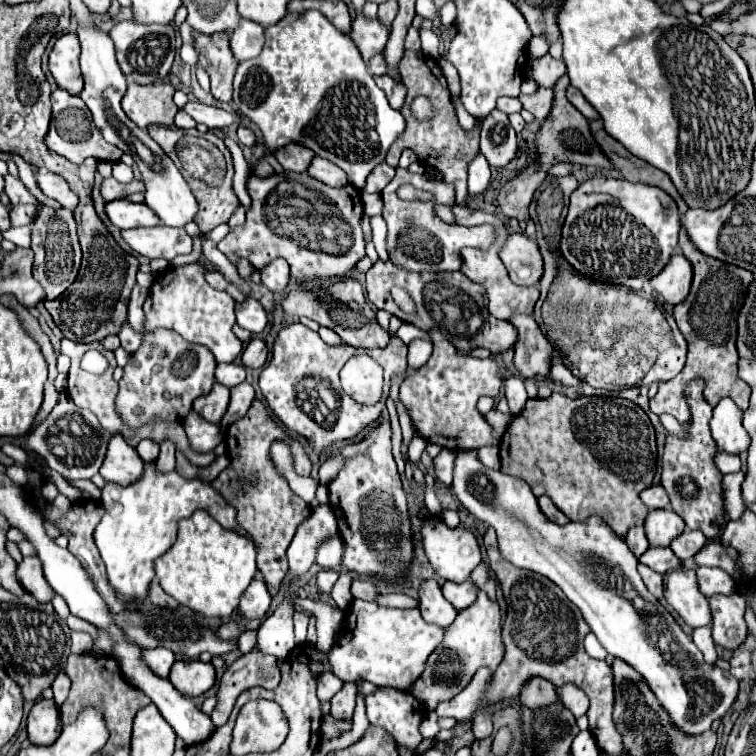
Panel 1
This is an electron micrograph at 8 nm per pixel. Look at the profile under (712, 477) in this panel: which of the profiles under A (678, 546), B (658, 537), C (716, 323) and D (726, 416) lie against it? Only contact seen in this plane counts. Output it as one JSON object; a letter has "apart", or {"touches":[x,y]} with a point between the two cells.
{"A":{"touches":[697,530]},"B":{"touches":[679,515]},"C":{"touches":[702,396]},"D":{"touches":[715,442]}}

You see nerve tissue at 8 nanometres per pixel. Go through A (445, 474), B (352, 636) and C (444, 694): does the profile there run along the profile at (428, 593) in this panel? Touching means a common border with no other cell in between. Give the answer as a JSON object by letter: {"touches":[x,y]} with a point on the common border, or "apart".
{"A":"apart","B":{"touches":[428,621]},"C":{"touches":[453,620]}}

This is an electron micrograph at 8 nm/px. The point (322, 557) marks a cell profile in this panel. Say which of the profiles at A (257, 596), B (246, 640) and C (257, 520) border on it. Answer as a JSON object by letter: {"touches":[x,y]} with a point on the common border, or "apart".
{"A":"apart","B":"apart","C":"apart"}

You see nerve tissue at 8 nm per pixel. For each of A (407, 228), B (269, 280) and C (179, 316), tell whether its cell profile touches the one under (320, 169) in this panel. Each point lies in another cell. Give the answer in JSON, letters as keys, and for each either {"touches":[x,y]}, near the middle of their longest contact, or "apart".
{"A":"apart","B":"apart","C":"apart"}

